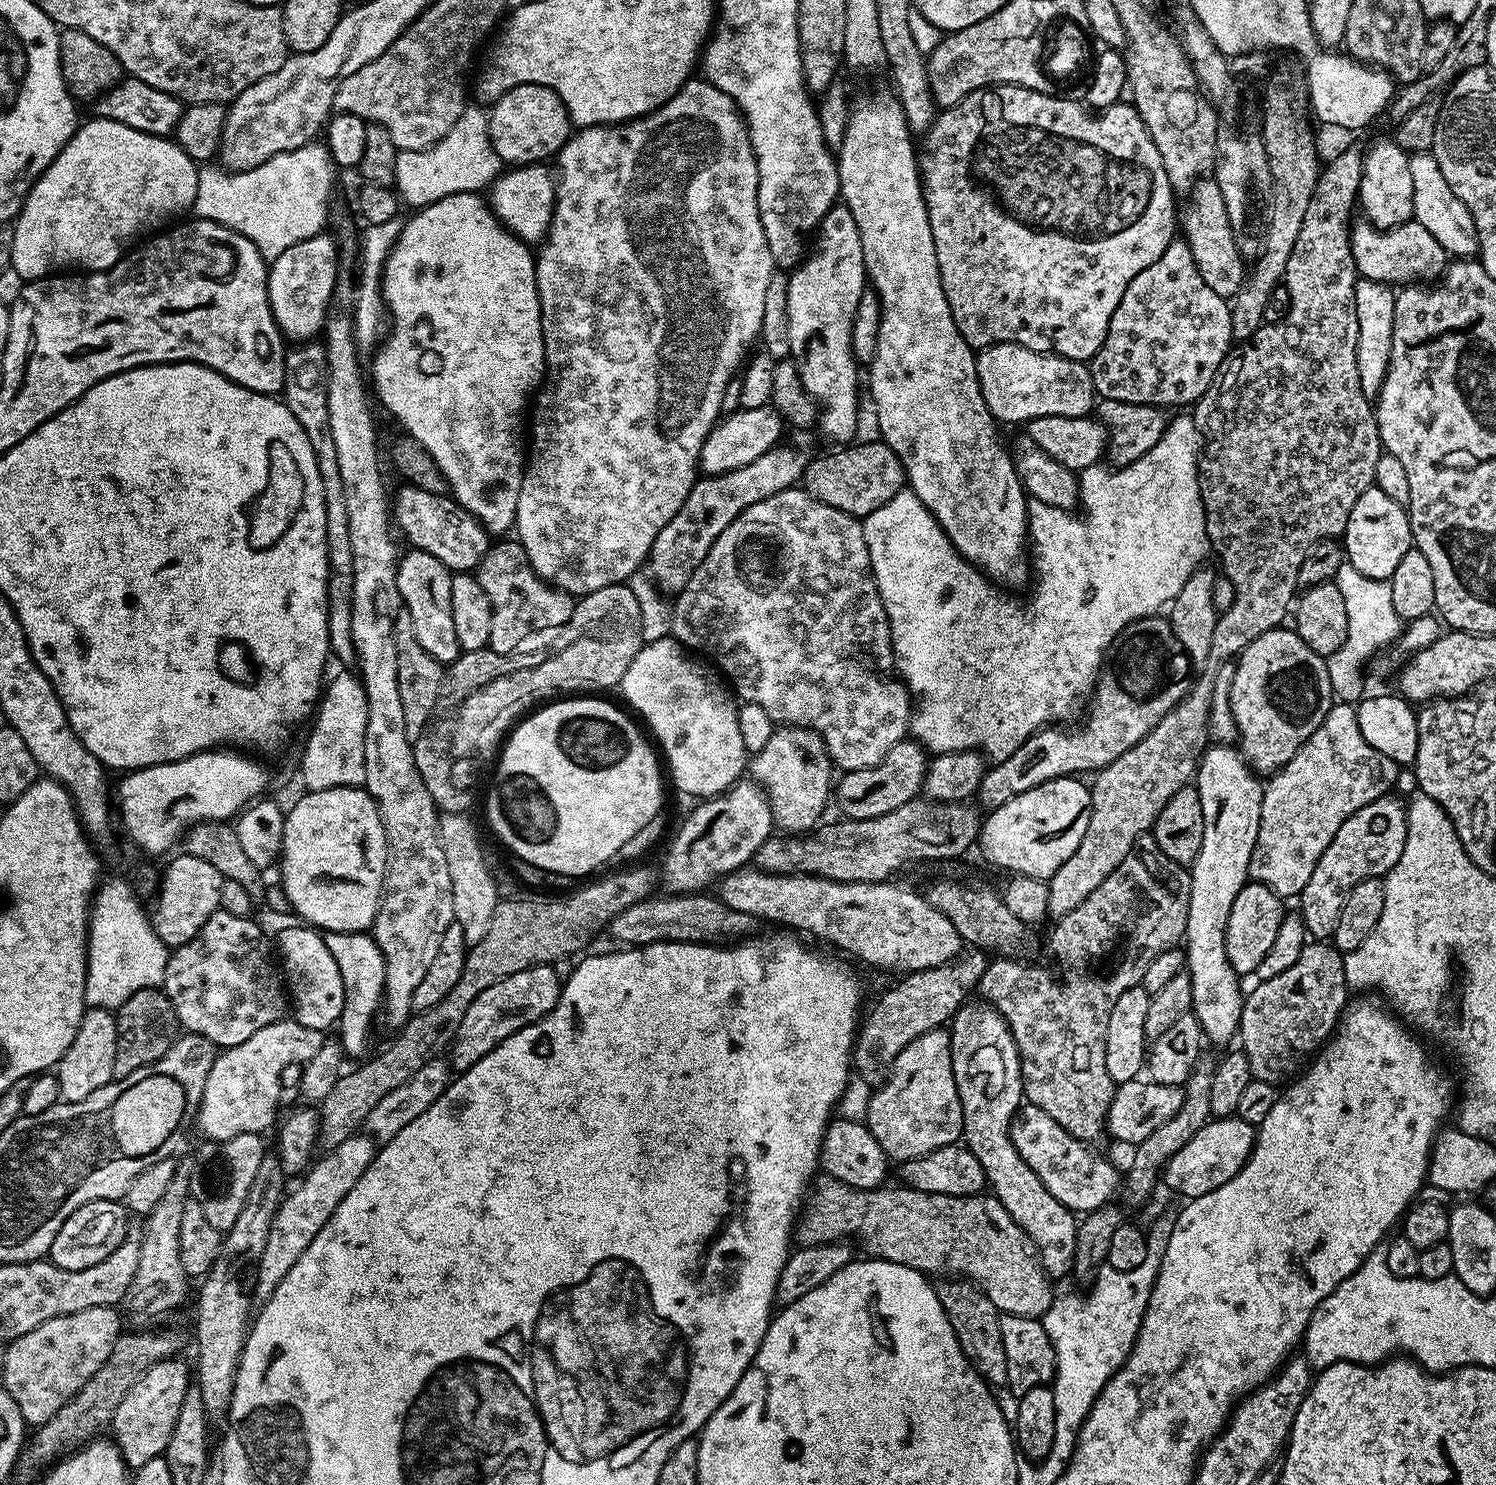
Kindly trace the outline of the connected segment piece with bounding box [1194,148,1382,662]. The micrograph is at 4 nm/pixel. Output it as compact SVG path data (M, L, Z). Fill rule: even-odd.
M1348 148L1345 152L1338 153L1329 166L1327 163L1321 171L1320 181L1316 183L1316 193L1314 198L1310 198L1310 206L1306 209L1306 218L1302 218L1302 230L1298 230L1298 242L1294 242L1294 250L1290 250L1290 262L1286 262L1282 284L1290 290L1292 303L1286 318L1277 324L1261 324L1250 339L1243 341L1224 361L1220 375L1206 390L1204 397L1194 405L1194 419L1202 441L1197 478L1200 483L1201 500L1204 503L1206 534L1211 551L1214 556L1216 552L1221 566L1224 567L1222 576L1229 579L1234 586L1233 605L1217 615L1214 634L1210 638L1210 657L1216 662L1239 657L1244 648L1250 646L1250 642L1254 642L1254 638L1285 623L1284 615L1287 612L1289 615L1298 592L1296 579L1302 562L1320 541L1343 537L1350 510L1354 510L1354 502L1362 498L1367 488L1373 487L1376 479L1376 467L1382 454L1382 445L1373 401L1364 395L1362 378L1358 378L1358 310L1354 302L1358 273L1352 257L1350 235L1352 207L1355 209L1358 204L1363 170L1364 152L1361 149Z

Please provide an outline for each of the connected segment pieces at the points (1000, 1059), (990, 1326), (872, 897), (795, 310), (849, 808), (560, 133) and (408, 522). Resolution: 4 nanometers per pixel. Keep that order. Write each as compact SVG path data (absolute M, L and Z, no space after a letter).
M987 1002L972 1003L961 1005L950 1020L954 1086L958 1086L958 1098L962 1102L962 1140L974 1158L978 1158L991 1195L1006 1206L1006 1214L1028 1235L1045 1274L1059 1282L1074 1266L1078 1220L1042 1186L1038 1174L1026 1166L1014 1146L1012 1119L1020 1111L1024 1095L1019 1050L1003 1016Z
M944 1278L935 1285L936 1296L942 1302L942 1310L958 1338L960 1348L968 1357L971 1367L975 1368L989 1385L1007 1385L1006 1354L1002 1350L1002 1330L1000 1329L1001 1313L986 1298L981 1288L963 1278Z
M745 866L739 868L737 872L729 872L728 875L720 877L718 881L718 898L726 905L727 908L738 910L742 914L750 914L755 916L757 921L773 920L776 924L789 924L797 933L809 932L812 936L817 936L820 940L829 940L832 944L837 944L840 948L845 948L848 952L853 952L860 960L865 960L868 964L874 964L878 968L893 968L897 974L907 974L916 971L924 971L927 968L942 966L944 963L956 959L962 952L962 941L958 930L954 928L954 922L950 922L950 918L946 918L946 914L942 914L929 902L923 895L920 896L916 892L911 892L908 888L903 888L900 884L892 884L893 882L877 882L875 884L863 884L862 882L838 882L837 880L827 880L821 876L779 876L778 874L770 874L762 872L755 866Z
M837 202L822 218L810 251L791 269L786 298L790 310L791 359L796 362L802 386L818 405L818 429L822 435L840 440L836 442L848 442L855 437L852 435L860 416L860 400L856 397L858 365L852 355L852 324L865 291L866 273L858 222L854 222L854 214L850 214L843 202Z
M905 738L890 746L890 754L878 766L866 766L866 770L854 770L844 772L839 777L834 788L834 800L840 803L840 808L845 817L849 820L865 820L866 818L878 818L882 814L890 814L890 810L898 810L906 802L917 799L921 795L924 787L924 776L928 772L929 753L923 744L912 738Z
M519 84L503 89L497 96L500 97L496 105L488 112L488 129L490 142L505 165L523 166L548 162L551 156L553 159L559 153L574 131L566 106L553 88L541 84Z
M404 486L394 496L394 524L400 527L401 534L409 540L412 548L434 554L434 558L442 561L453 573L471 573L490 547L490 533L448 494L439 496L421 488Z

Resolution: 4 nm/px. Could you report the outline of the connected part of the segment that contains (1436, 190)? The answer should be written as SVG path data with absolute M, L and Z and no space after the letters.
M1431 151L1409 155L1408 161L1410 174L1414 178L1414 219L1426 226L1426 230L1430 230L1434 238L1438 238L1449 257L1475 257L1480 250L1480 239L1474 226L1474 218L1470 210L1466 210L1462 198L1458 198L1458 194L1450 190L1450 182L1442 178L1442 170L1438 170L1438 162L1433 158Z

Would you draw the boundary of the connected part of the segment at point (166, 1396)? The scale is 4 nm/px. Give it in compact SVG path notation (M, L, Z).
M180 1358L160 1360L150 1366L150 1370L130 1386L130 1390L126 1390L126 1398L122 1398L118 1410L114 1410L110 1436L129 1469L150 1462L150 1458L163 1456L166 1442L170 1442L170 1434L174 1431L174 1422L178 1422L182 1398L186 1398L186 1390L190 1387L188 1372L190 1376L189 1365L187 1368Z

